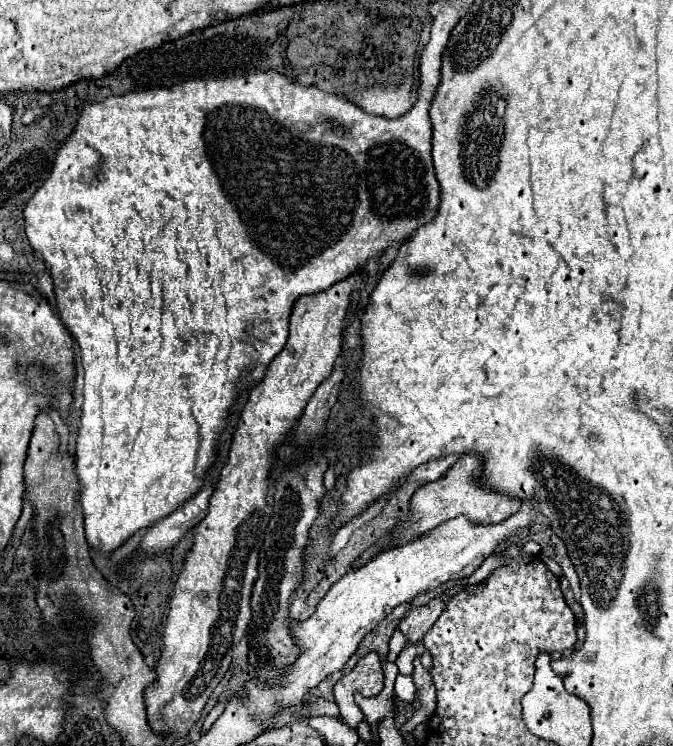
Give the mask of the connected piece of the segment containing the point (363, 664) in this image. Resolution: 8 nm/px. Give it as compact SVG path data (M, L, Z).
M369 653L363 657L351 673L347 673L341 681L335 683L335 703L341 709L341 719L349 727L357 727L363 721L363 713L355 703L355 693L363 697L375 697L383 689L383 669L377 653Z

